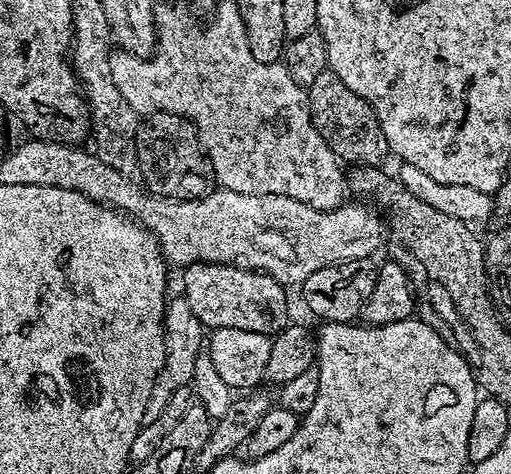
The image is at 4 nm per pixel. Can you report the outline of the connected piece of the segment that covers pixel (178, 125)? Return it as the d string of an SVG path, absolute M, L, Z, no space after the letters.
M154 112L139 123L134 139L140 180L155 196L198 200L215 191L214 171L191 120L171 112Z

